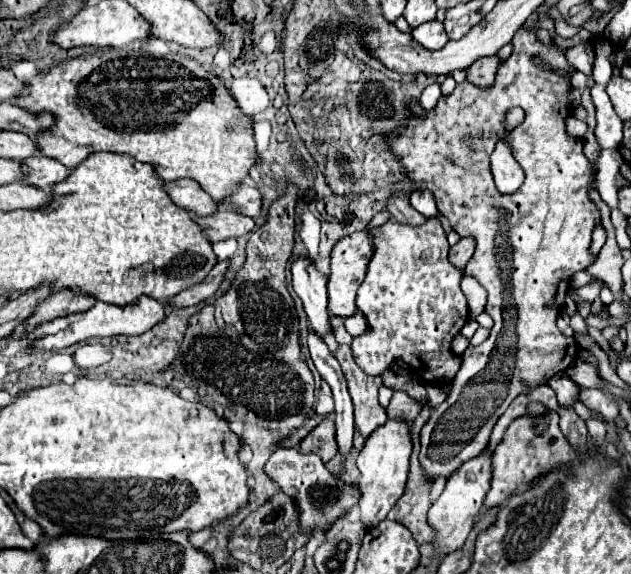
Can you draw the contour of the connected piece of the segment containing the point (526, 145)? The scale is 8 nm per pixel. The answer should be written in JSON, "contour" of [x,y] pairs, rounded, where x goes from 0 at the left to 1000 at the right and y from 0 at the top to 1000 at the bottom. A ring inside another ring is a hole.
{"contour":[[[823,52],[813,63],[813,94],[791,111],[781,150],[759,153],[737,139],[724,146],[712,167],[699,167],[686,192],[667,202],[648,199],[642,216],[629,220],[607,240],[623,272],[632,275],[658,328],[674,328],[689,341],[693,362],[712,380],[715,397],[731,411],[753,415],[753,443],[740,456],[734,477],[753,484],[772,505],[769,544],[784,557],[775,589],[734,613],[734,634],[718,662],[715,683],[705,700],[689,711],[667,749],[664,801],[683,836],[693,829],[708,833],[724,812],[731,812],[734,801],[759,791],[765,777],[772,777],[788,728],[803,714],[816,690],[823,690],[832,672],[861,669],[883,648],[899,645],[913,627],[905,622],[916,618],[911,591],[892,585],[880,568],[880,557],[899,517],[905,481],[927,470],[943,453],[943,446],[933,443],[933,425],[940,397],[952,390],[952,369],[933,345],[933,324],[943,300],[924,265],[924,244],[902,237],[895,223],[895,209],[905,202],[908,185],[902,174],[902,129],[914,125],[899,108],[899,87],[902,84],[886,80],[880,70],[873,70],[873,80],[861,77],[848,52]],[[813,185],[826,185],[832,192],[832,209],[810,230],[800,230],[797,213]],[[794,240],[807,244],[813,275],[832,289],[832,317],[816,338],[794,338],[781,317],[775,272],[784,261],[784,247]]]}

